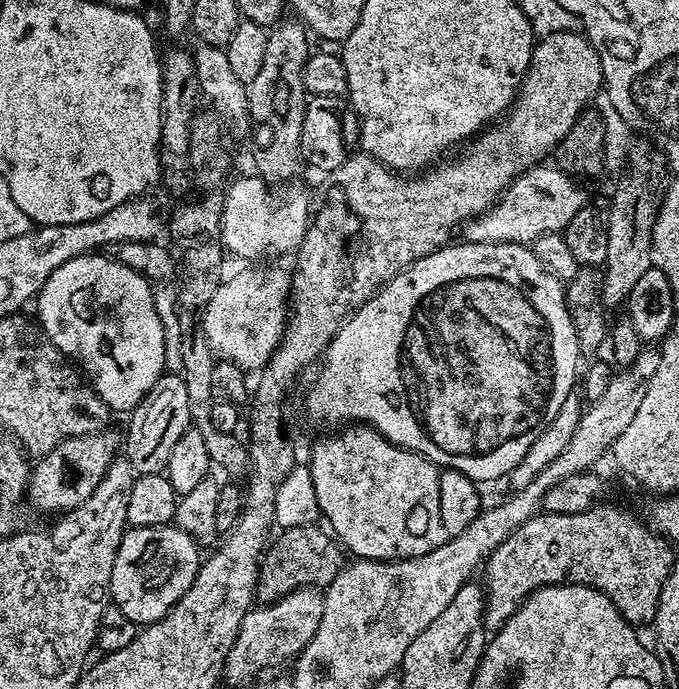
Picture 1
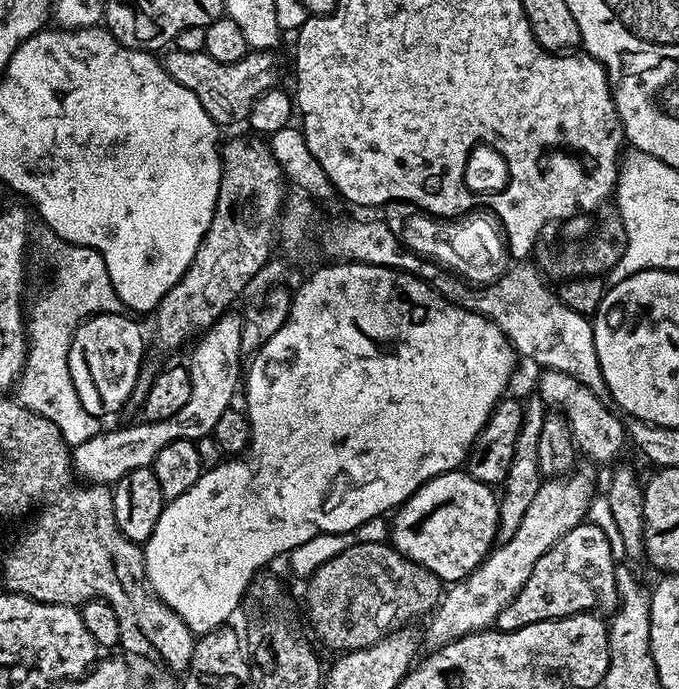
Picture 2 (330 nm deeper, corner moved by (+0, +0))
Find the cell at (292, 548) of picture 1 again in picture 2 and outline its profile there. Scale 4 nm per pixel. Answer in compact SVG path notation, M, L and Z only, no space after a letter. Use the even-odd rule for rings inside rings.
M353 542L349 548L342 550L342 554L338 554L338 558L330 558L330 562L322 562L322 566L318 566L318 570L314 570L314 574L307 577L306 584L308 584L308 589L304 592L304 600L308 603L308 620L312 623L312 632L326 647L333 648L333 653L336 654L353 652L359 648L370 646L384 636L389 636L396 629L411 625L415 616L425 615L424 617L427 617L439 604L442 595L442 582L433 572L426 570L420 564L414 563L410 558L406 558L388 542L384 542L384 544L360 544L360 542Z

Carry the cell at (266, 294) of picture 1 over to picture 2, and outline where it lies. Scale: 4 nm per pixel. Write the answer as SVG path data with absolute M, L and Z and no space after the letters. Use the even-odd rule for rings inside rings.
M225 314L212 323L199 337L200 342L192 352L192 361L186 364L190 374L190 398L178 414L165 420L139 422L133 428L116 428L113 432L102 430L87 442L71 449L72 467L75 475L88 484L114 486L130 470L151 468L158 450L179 440L198 441L203 436L213 435L218 418L227 408L233 407L235 396L242 384L242 364L240 368L240 343L242 342L241 317Z

